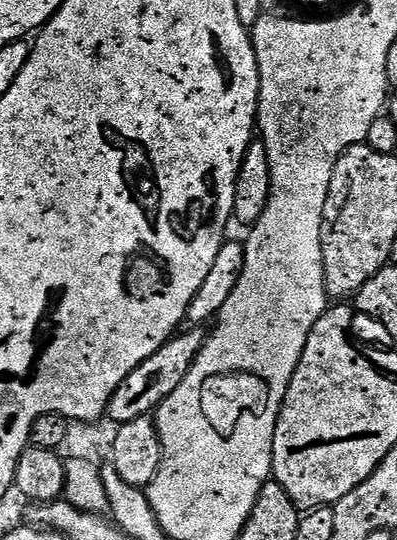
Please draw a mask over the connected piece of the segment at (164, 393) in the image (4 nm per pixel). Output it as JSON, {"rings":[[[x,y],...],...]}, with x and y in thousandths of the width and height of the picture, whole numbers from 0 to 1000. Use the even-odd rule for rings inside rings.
{"rings":[[[476,606],[448,615],[408,646],[390,650],[390,657],[380,657],[345,680],[300,717],[300,724],[275,743],[272,778],[312,783],[330,776],[378,770],[431,733],[441,717],[451,717],[451,709],[461,709],[461,702],[471,702],[519,630],[519,611],[506,606]]]}

